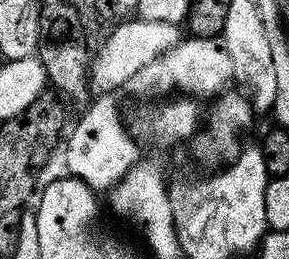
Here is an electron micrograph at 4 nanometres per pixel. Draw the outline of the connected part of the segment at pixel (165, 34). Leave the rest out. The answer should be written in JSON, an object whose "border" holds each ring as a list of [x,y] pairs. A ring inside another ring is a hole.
{"border":[[[136,16],[126,22],[117,22],[111,27],[108,39],[100,48],[100,55],[90,62],[90,86],[93,91],[108,94],[119,86],[127,87],[136,74],[146,68],[158,56],[182,41],[182,30],[175,22],[155,22]],[[181,30],[181,34],[180,34]]]}

